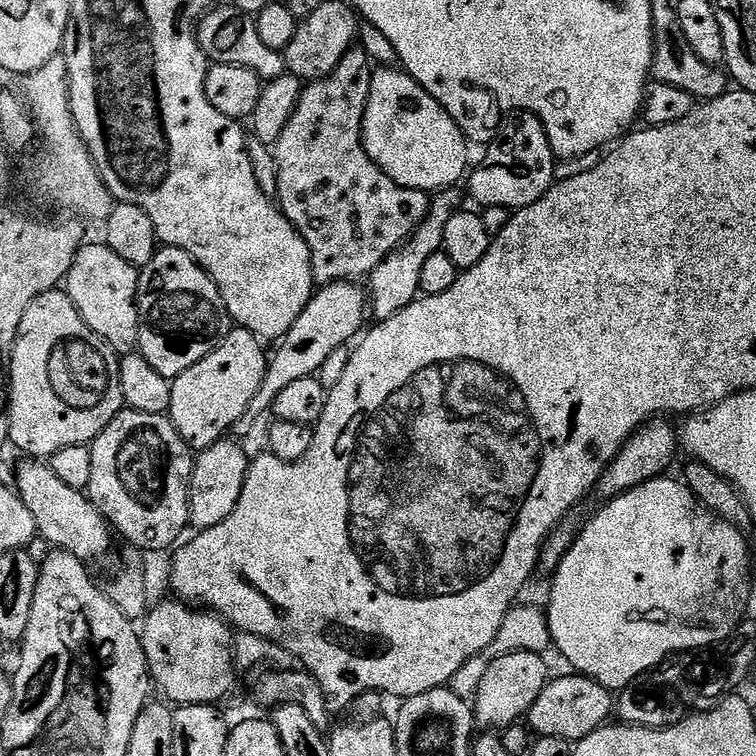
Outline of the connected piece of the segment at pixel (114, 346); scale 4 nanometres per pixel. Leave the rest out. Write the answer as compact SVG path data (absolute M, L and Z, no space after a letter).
M85 243L78 250L62 284L68 293L70 302L82 314L86 326L113 353L132 354L137 351L138 310L136 309L136 291L140 274L136 267L114 254L107 243Z

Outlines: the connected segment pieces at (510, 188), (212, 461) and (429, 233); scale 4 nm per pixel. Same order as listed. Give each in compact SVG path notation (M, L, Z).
M533 112L511 113L485 152L488 153L484 161L471 169L466 180L469 194L480 203L481 209L525 208L541 200L556 180L557 157L552 155L546 130Z
M228 438L220 440L195 457L188 499L188 523L196 532L205 532L218 526L218 522L226 522L226 518L234 514L238 498L242 498L242 486L246 482L250 456L230 441Z
M441 190L431 197L428 213L426 218L419 226L412 231L412 237L404 241L399 248L393 250L389 256L382 258L382 262L378 262L378 266L366 280L366 296L370 301L370 312L376 315L377 321L386 318L394 318L394 314L398 314L402 310L406 310L406 306L410 306L420 296L420 282L422 280L422 266L430 259L430 254L441 251L444 246L444 235L446 234L446 222L450 222L450 218L461 207L459 191Z

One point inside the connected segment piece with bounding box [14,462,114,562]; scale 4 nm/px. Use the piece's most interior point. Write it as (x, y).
(65, 519)

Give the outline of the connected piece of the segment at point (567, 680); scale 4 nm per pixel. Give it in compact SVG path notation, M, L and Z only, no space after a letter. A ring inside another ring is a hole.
M567 674L549 679L542 694L534 702L527 714L526 724L537 737L549 736L575 742L586 738L591 732L605 727L609 723L608 715L614 712L614 696L609 689L598 682L579 674Z

